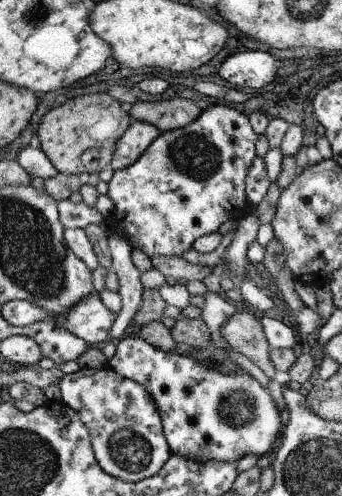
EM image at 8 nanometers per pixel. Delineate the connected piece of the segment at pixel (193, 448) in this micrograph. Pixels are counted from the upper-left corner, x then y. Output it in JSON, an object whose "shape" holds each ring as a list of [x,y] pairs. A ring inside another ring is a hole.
{"shape":[[[141,337],[118,341],[115,356],[107,362],[107,366],[112,367],[117,374],[144,386],[153,397],[162,420],[163,434],[173,455],[193,461],[236,463],[248,454],[254,454],[257,462],[262,462],[267,452],[273,448],[277,437],[281,436],[285,415],[277,409],[269,389],[261,386],[245,369],[224,373],[219,369],[206,367],[191,355],[155,348]]]}

